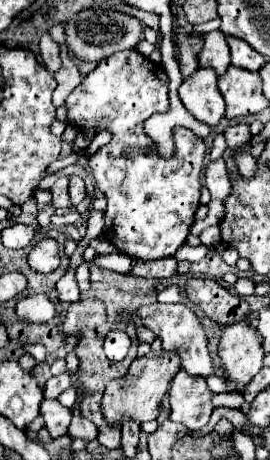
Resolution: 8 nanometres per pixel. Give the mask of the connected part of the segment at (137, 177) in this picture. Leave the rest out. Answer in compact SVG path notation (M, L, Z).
M135 49L113 53L111 57L99 61L99 65L85 75L79 87L71 91L65 101L67 123L73 123L79 131L109 131L111 141L97 149L91 157L89 167L95 177L95 185L107 197L105 209L105 227L103 237L117 247L117 251L141 259L153 261L163 257L173 257L175 251L185 243L191 225L195 223L195 211L199 207L199 189L201 189L201 167L205 159L205 143L191 129L177 127L177 157L159 159L153 151L151 139L143 131L143 121L153 113L163 113L169 109L169 77L163 67L149 61Z

